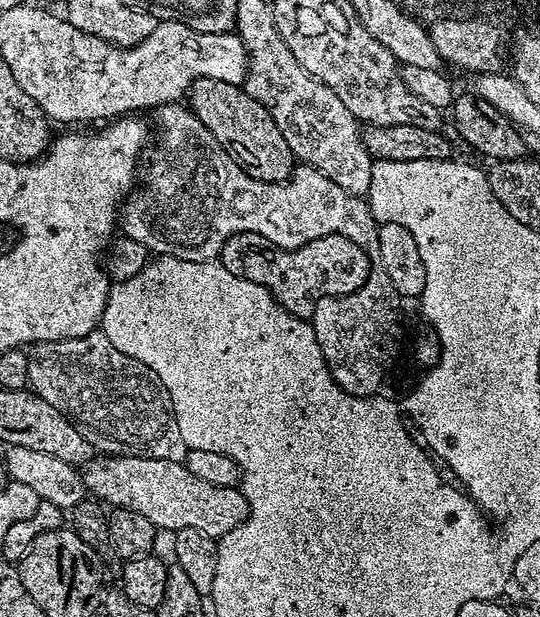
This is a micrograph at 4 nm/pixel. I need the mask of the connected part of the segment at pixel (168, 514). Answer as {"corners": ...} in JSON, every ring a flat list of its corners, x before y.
{"corners":[[97,455,83,469,83,484,96,500,109,507,139,511,151,519,158,530,176,531,195,527,209,537,219,539,239,527,249,514,247,499,236,488,215,489,211,483,198,481,184,463,150,457]]}

